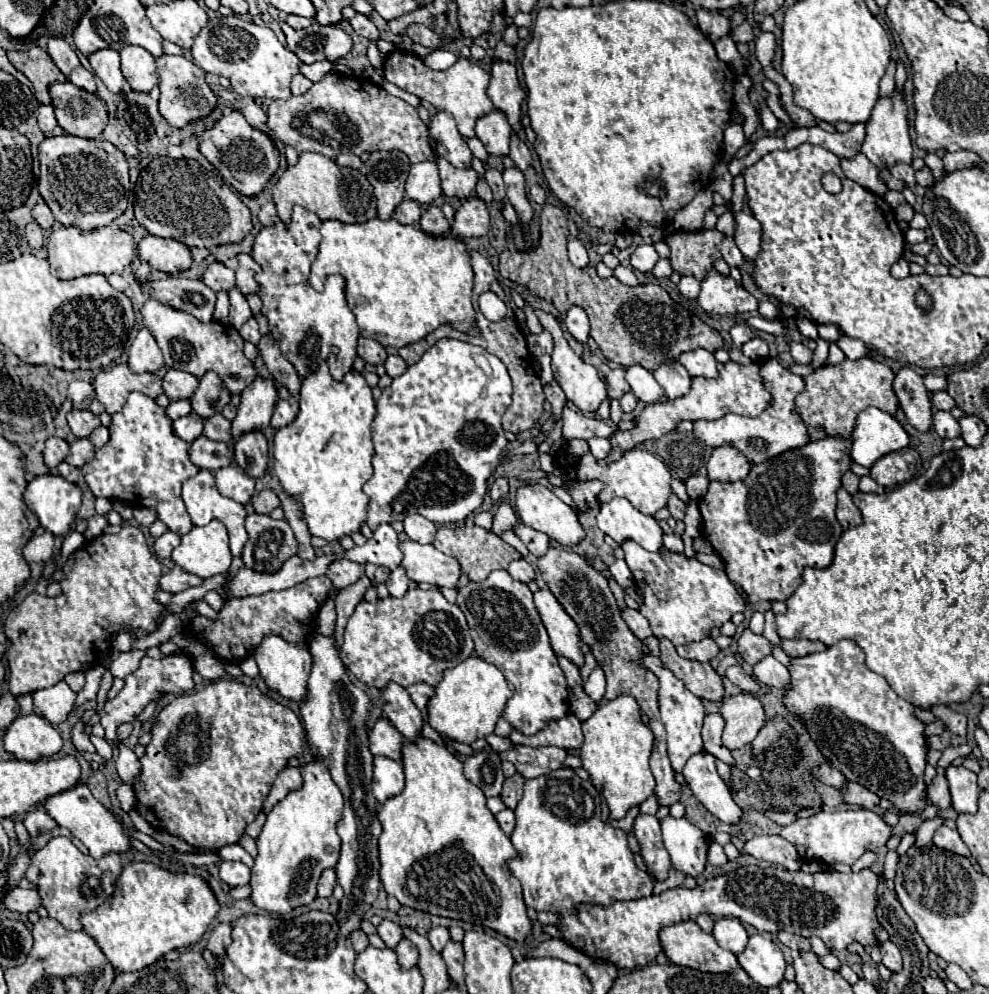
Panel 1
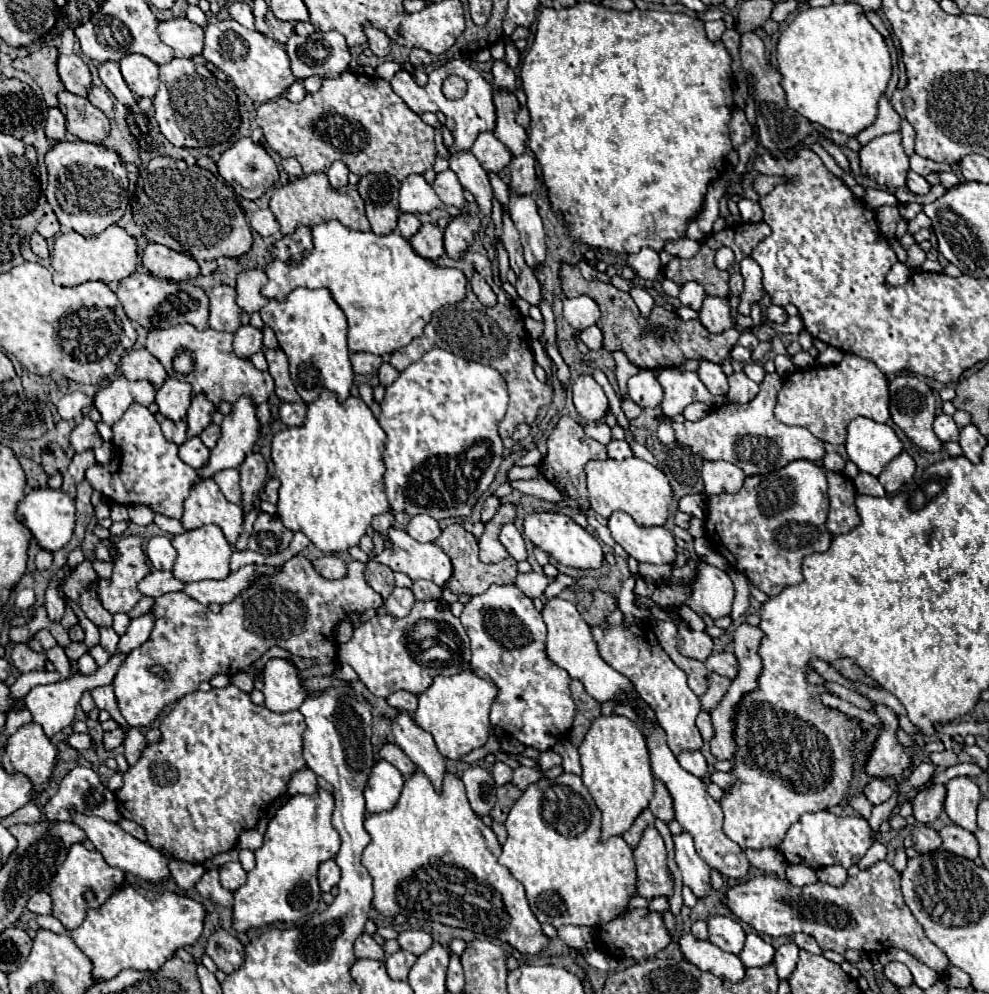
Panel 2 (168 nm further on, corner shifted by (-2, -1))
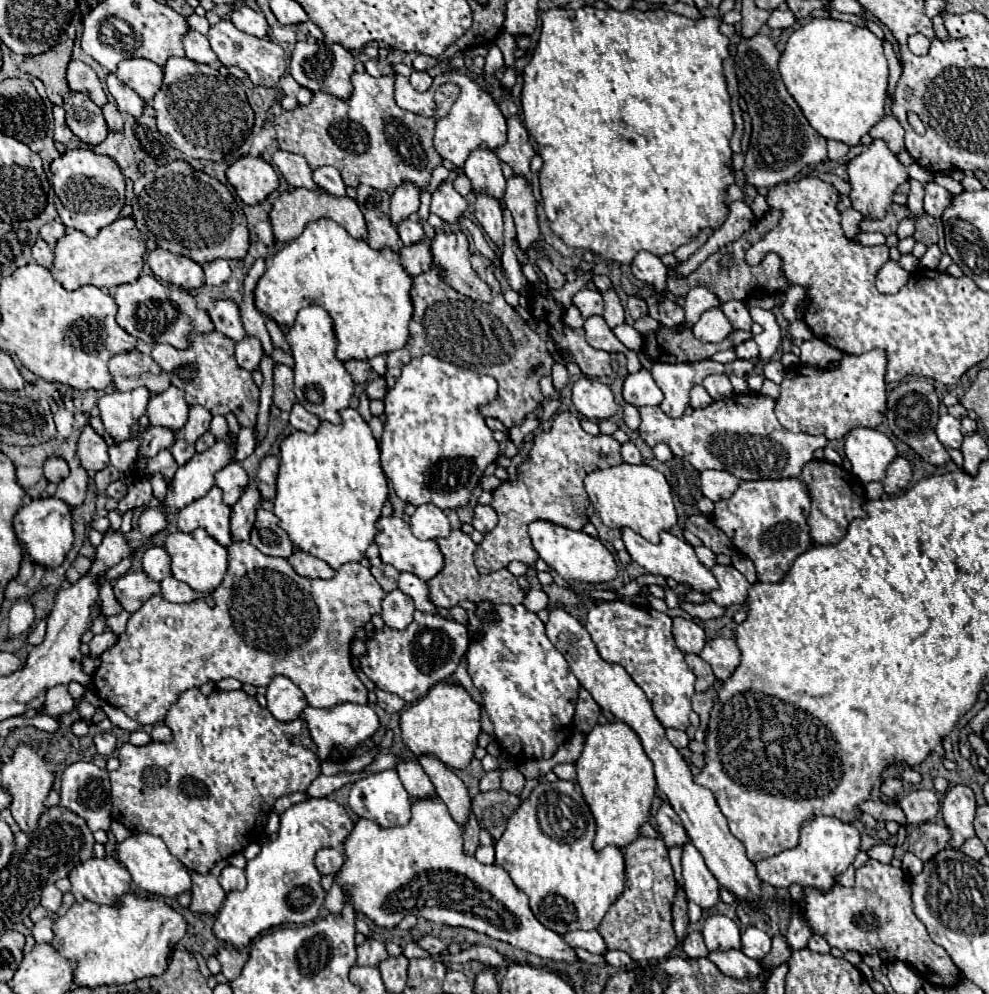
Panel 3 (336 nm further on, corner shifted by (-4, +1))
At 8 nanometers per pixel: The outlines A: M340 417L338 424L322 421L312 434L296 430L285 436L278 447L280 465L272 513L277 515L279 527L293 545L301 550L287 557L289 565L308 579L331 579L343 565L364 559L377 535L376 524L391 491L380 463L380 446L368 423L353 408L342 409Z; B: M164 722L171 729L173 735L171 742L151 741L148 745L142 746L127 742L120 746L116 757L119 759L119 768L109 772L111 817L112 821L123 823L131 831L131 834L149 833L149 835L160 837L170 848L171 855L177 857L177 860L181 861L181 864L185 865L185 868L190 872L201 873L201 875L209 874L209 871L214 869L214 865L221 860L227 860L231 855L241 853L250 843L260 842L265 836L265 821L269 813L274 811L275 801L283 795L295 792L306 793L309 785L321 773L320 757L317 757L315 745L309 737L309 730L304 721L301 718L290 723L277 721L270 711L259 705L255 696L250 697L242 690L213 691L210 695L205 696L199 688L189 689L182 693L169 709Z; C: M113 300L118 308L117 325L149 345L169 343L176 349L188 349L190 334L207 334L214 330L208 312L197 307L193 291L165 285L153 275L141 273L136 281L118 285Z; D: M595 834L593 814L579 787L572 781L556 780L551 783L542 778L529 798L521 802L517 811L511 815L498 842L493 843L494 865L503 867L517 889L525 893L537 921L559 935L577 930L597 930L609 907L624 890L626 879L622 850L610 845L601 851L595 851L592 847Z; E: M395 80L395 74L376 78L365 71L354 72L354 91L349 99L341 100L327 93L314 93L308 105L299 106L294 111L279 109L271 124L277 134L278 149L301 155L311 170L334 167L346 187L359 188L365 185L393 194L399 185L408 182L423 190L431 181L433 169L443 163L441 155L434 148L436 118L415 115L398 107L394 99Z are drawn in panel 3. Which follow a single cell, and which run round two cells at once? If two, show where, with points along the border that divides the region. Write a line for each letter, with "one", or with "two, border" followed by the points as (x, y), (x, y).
A: two, border (301, 551), (308, 552), (324, 560), (335, 570)
B: one
C: one
D: one
E: one

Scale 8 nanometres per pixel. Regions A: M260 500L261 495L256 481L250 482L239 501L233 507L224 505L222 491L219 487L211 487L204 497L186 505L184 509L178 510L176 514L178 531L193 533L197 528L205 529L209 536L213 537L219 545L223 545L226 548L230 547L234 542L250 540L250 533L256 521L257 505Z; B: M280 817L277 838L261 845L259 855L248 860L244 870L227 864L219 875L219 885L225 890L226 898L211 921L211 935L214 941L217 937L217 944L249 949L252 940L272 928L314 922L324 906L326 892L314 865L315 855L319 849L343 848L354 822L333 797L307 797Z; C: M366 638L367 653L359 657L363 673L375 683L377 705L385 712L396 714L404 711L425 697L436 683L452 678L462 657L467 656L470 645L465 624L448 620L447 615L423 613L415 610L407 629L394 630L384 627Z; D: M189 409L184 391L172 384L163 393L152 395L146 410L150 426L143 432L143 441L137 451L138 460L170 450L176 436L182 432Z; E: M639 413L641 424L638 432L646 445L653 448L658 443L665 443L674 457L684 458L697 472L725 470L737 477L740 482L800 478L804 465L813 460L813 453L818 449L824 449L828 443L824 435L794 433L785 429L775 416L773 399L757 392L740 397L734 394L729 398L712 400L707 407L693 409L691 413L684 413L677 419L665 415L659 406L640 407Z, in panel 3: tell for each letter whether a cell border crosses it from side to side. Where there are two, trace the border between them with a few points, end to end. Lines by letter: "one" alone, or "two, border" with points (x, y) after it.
A: two, border (232, 507), (230, 509), (229, 528), (233, 542)
B: two, border (244, 870), (244, 888), (226, 893)
C: two, border (376, 688), (393, 692), (407, 704)
D: two, border (150, 426), (165, 426), (176, 435)
E: one

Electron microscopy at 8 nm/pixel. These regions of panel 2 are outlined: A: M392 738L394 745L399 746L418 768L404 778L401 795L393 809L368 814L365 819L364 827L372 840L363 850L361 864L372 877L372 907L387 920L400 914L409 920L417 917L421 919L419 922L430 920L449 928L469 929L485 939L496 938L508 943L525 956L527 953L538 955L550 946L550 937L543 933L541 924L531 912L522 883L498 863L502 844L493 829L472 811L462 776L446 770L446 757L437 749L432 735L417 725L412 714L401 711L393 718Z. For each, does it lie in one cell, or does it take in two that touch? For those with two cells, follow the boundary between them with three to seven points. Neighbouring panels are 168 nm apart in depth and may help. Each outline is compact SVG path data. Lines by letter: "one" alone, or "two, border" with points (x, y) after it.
A: two, border (417, 768), (428, 778), (437, 791), (441, 786), (442, 776), (446, 770)

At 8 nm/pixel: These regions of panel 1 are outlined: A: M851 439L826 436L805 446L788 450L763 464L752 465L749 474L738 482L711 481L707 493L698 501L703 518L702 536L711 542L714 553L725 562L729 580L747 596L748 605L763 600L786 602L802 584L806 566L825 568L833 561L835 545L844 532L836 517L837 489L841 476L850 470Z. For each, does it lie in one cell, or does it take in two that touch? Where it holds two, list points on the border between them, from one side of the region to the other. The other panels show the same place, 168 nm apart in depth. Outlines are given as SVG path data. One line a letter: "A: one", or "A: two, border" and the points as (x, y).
A: one

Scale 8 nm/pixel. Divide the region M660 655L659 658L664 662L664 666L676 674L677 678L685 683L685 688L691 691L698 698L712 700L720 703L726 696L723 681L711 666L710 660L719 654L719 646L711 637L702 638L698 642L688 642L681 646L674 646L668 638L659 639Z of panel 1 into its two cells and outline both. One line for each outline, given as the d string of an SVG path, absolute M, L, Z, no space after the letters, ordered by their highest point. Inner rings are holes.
M711 637L702 638L698 642L688 642L681 646L676 646L679 656L687 658L687 660L695 660L699 662L710 662L719 654L719 646L715 644L715 640Z
M668 638L659 639L659 648L659 658L664 662L664 666L672 670L692 694L716 703L720 703L726 696L723 681L711 663L682 658Z

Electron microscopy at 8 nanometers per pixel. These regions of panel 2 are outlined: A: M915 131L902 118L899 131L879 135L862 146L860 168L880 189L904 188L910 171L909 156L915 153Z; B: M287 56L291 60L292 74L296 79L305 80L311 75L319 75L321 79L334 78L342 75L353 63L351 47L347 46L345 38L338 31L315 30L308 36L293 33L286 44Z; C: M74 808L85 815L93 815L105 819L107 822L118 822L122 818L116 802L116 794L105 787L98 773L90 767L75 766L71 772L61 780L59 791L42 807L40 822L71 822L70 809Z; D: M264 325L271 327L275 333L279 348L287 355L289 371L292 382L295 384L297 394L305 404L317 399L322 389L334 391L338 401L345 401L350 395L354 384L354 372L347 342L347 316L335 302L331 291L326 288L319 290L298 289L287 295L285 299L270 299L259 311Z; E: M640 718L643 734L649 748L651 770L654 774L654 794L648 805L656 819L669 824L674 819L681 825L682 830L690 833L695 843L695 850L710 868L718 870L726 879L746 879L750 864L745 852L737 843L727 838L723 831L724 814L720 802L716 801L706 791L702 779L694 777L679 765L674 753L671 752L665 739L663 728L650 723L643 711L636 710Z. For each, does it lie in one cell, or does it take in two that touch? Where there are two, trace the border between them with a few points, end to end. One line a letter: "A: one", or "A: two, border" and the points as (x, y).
A: two, border (900, 129), (902, 148), (908, 156)
B: one
C: one
D: one
E: two, border (654, 777), (656, 776), (668, 790), (672, 799), (674, 817)

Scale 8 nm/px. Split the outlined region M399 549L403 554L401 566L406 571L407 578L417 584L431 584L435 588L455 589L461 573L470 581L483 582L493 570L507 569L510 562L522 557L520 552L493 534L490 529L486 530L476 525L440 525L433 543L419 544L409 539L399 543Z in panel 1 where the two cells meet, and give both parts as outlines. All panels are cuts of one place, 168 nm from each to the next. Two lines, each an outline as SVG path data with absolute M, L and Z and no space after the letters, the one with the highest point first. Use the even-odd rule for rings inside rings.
M440 525L433 539L433 546L443 554L453 556L459 562L461 572L473 582L485 581L493 570L507 569L510 562L522 557L520 552L493 534L490 529L486 530L476 525L471 527Z
M411 539L399 543L399 549L403 554L401 566L410 581L431 584L435 588L456 588L462 572L453 556L443 554L433 543L419 544Z

